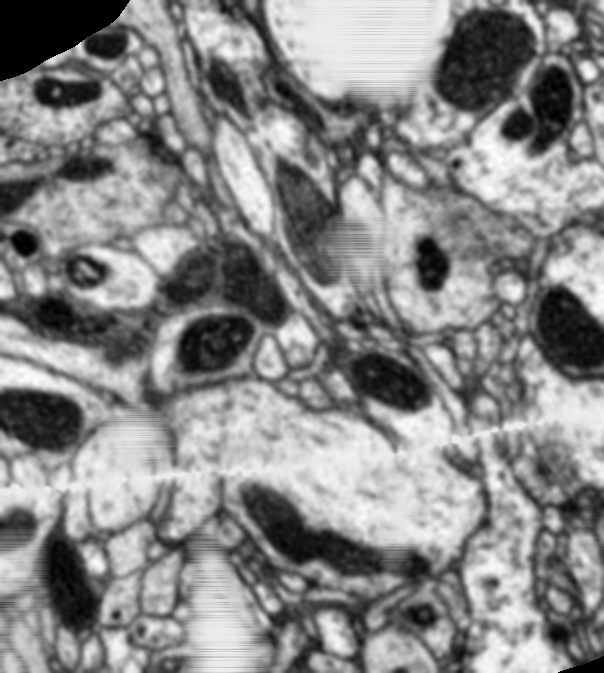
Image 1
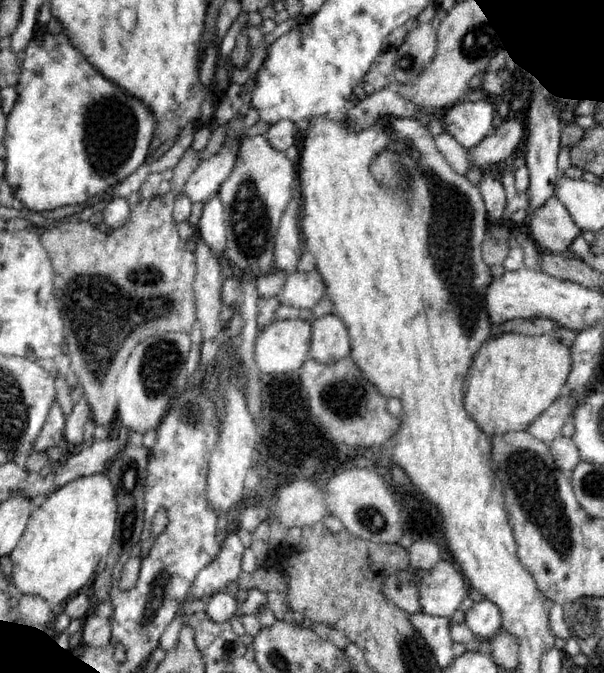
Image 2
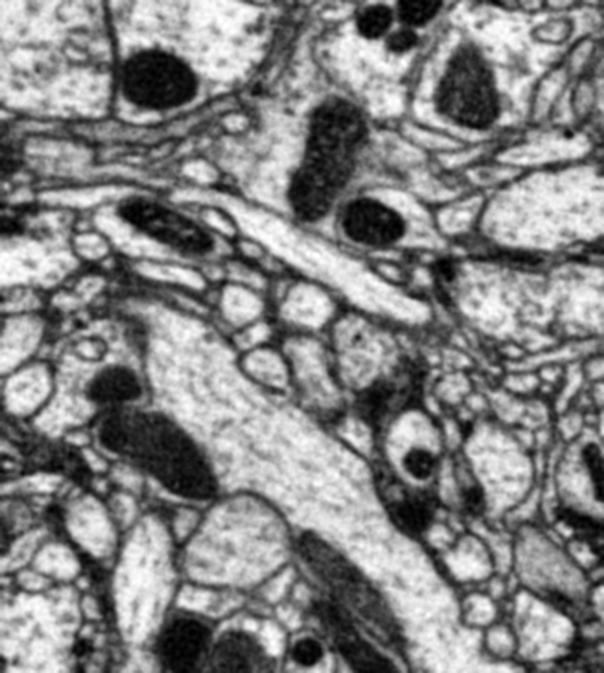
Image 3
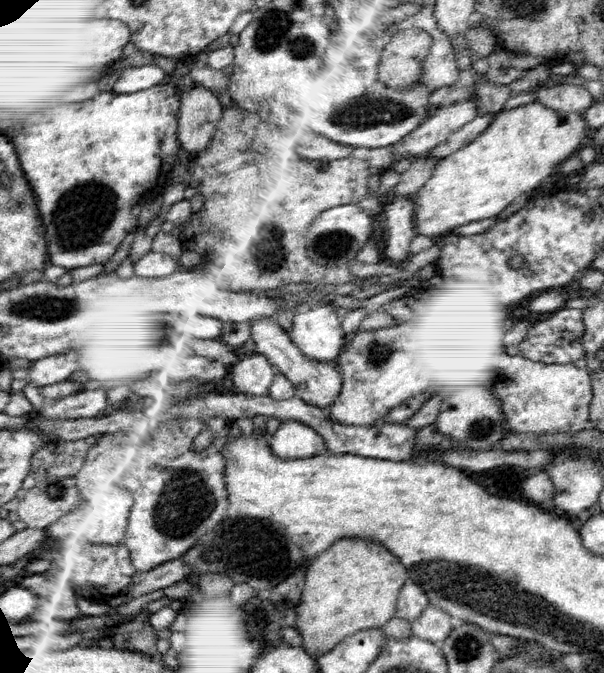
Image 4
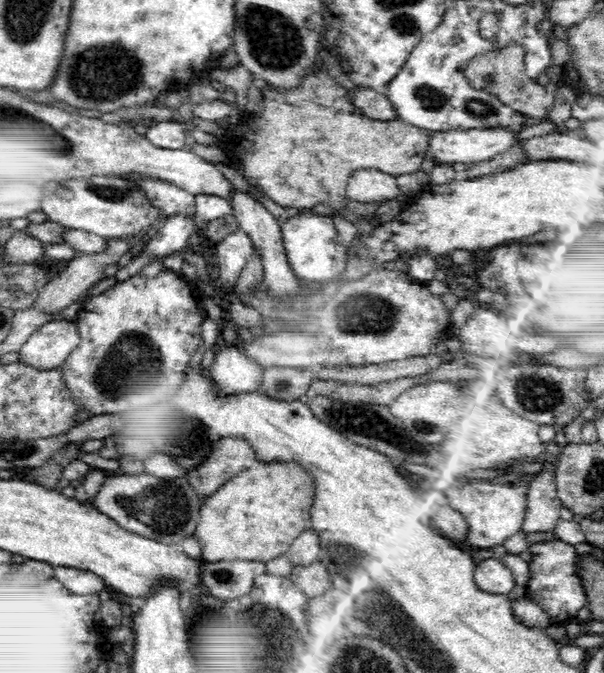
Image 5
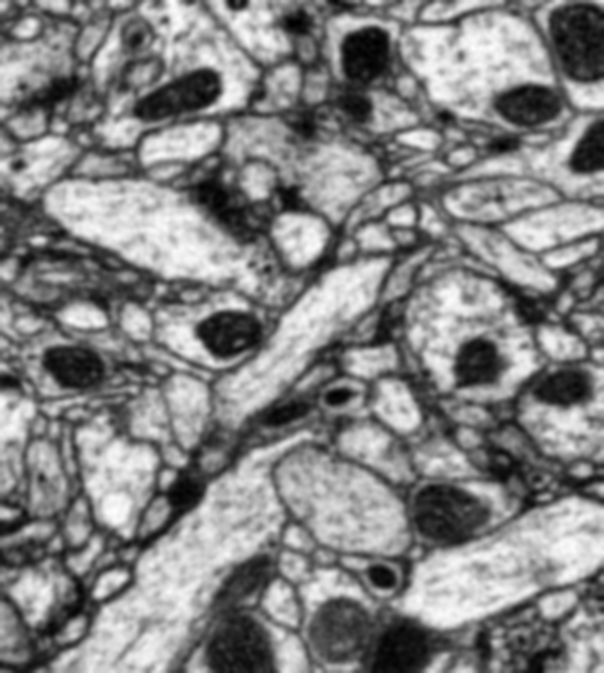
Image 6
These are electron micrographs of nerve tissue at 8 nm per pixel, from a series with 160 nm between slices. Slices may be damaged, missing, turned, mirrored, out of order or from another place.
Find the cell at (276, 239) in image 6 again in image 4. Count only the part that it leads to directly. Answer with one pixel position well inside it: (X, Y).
(316, 331)

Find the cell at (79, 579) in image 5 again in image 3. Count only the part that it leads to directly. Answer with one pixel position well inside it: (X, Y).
(57, 558)

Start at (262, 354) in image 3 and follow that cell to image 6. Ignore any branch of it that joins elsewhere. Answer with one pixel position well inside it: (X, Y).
(392, 401)

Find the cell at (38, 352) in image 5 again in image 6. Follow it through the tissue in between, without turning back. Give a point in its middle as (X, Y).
(561, 344)

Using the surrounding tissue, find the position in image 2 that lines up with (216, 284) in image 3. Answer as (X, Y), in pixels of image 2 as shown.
(278, 253)

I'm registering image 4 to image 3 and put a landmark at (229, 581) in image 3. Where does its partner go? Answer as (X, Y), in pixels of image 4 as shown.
(358, 635)

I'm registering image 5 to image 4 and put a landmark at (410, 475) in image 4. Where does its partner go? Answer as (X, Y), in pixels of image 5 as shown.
(339, 442)

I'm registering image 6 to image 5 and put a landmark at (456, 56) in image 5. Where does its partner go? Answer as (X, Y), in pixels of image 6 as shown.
(181, 39)

